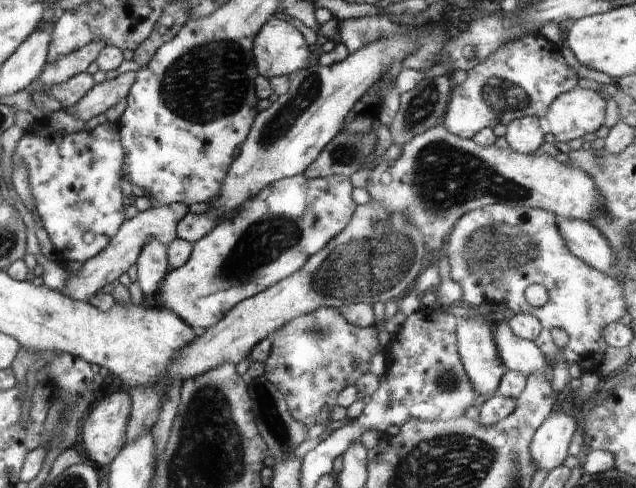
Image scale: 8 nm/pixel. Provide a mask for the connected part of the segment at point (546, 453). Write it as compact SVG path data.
M557 408L539 426L530 443L529 453L538 469L550 472L563 465L568 455L568 447L576 430L566 409Z

